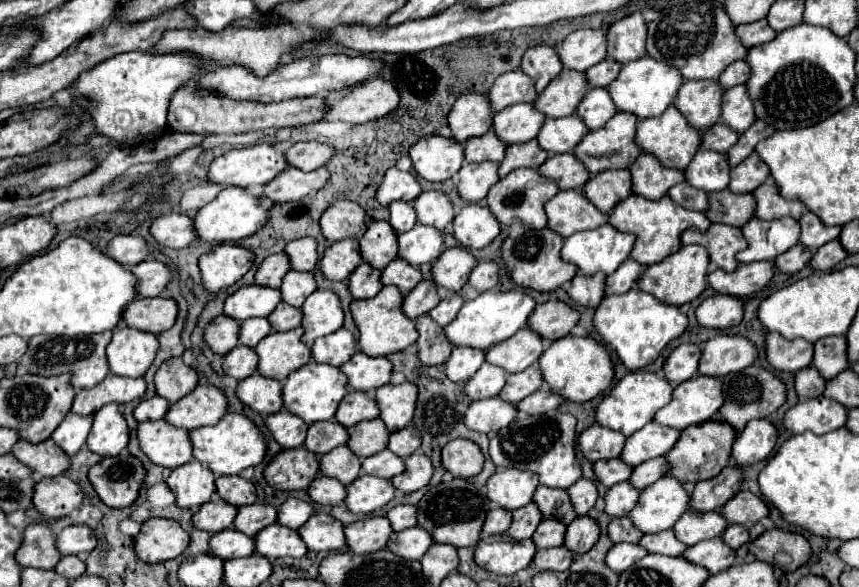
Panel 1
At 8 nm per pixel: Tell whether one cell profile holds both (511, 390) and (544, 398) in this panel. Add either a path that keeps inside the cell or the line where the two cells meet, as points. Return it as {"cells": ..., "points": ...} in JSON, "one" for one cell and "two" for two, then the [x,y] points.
{"cells":"two","points":[[516,404],[517,402],[522,401],[522,399],[528,397],[528,395],[532,395],[532,393],[538,391],[538,389],[546,387]]}

